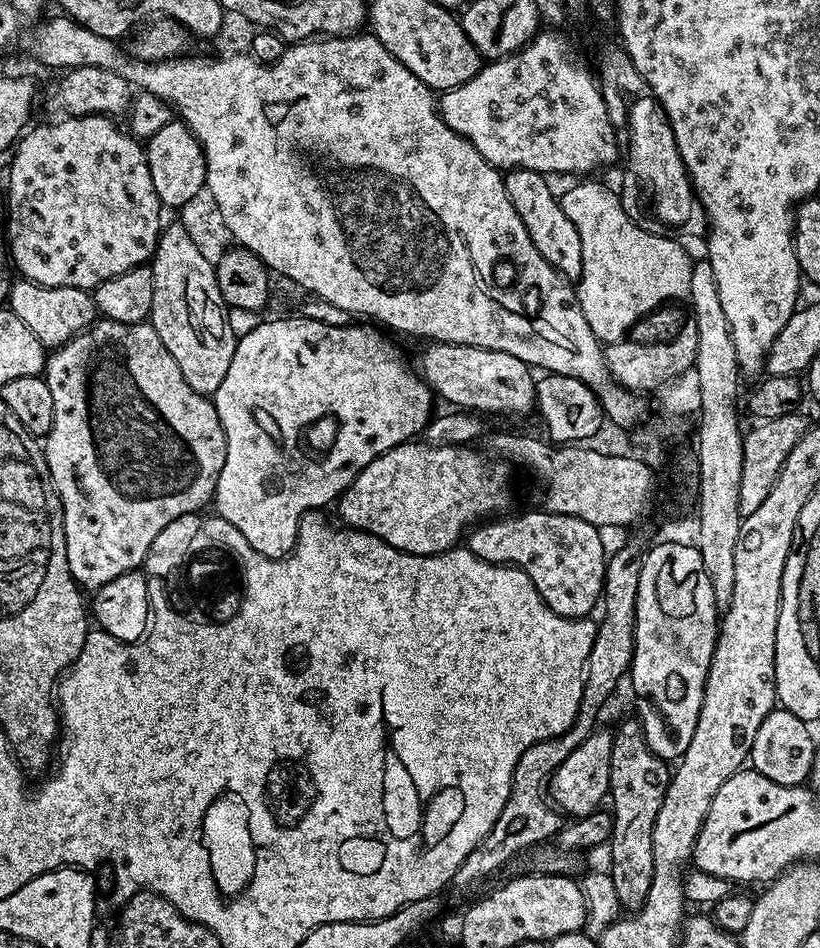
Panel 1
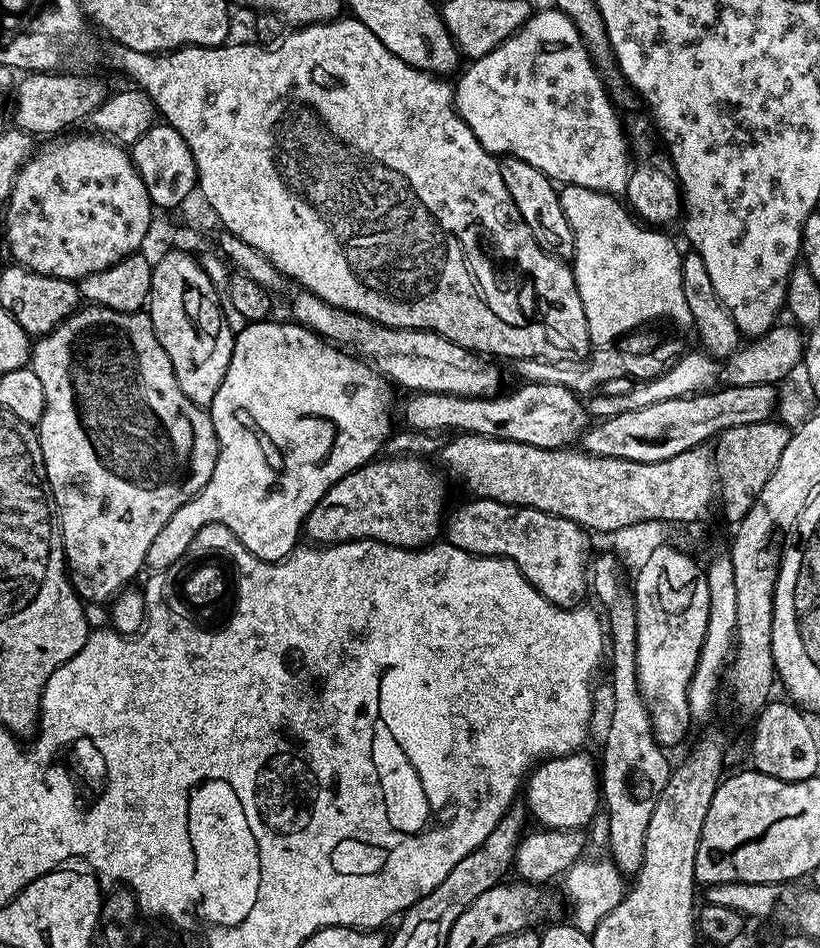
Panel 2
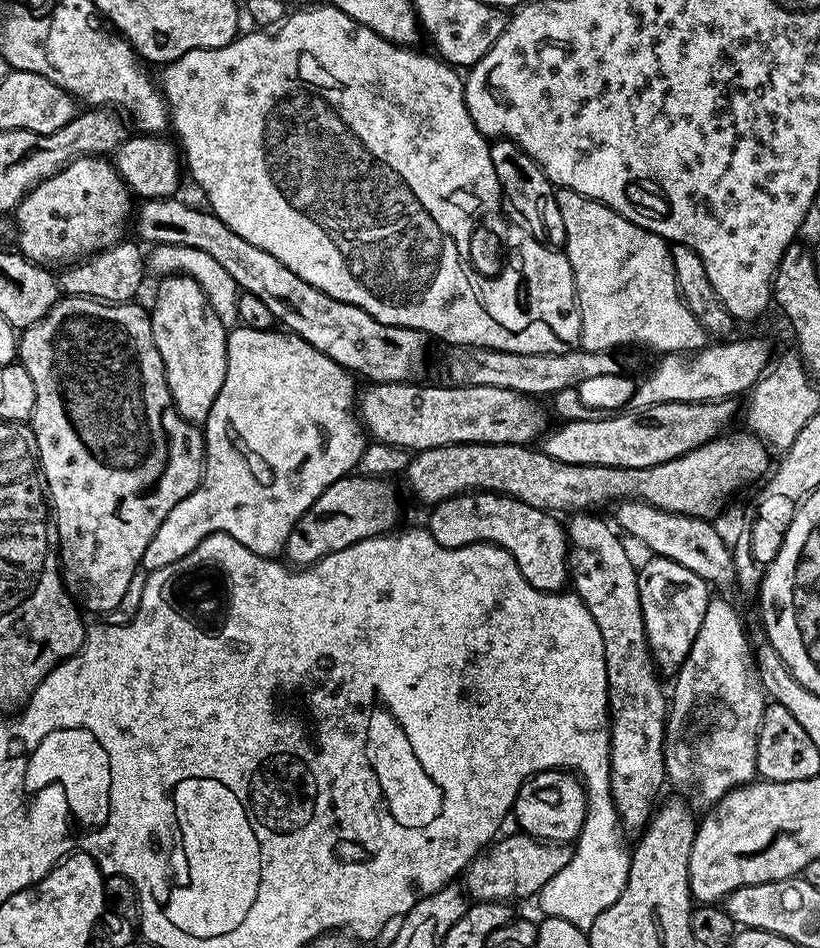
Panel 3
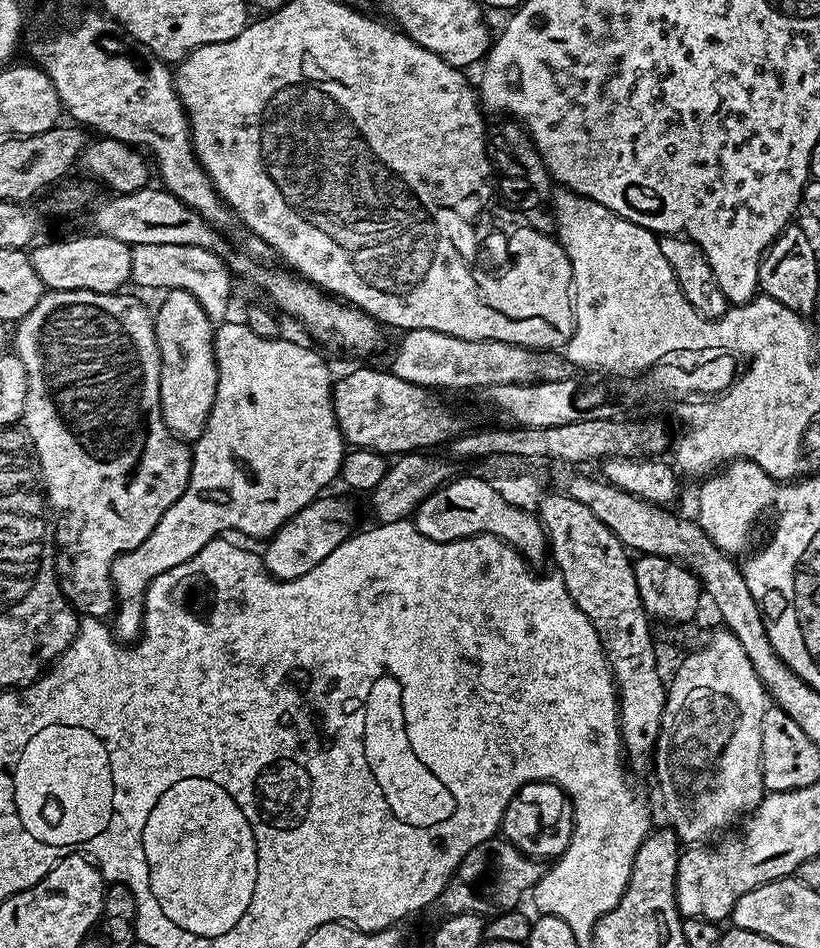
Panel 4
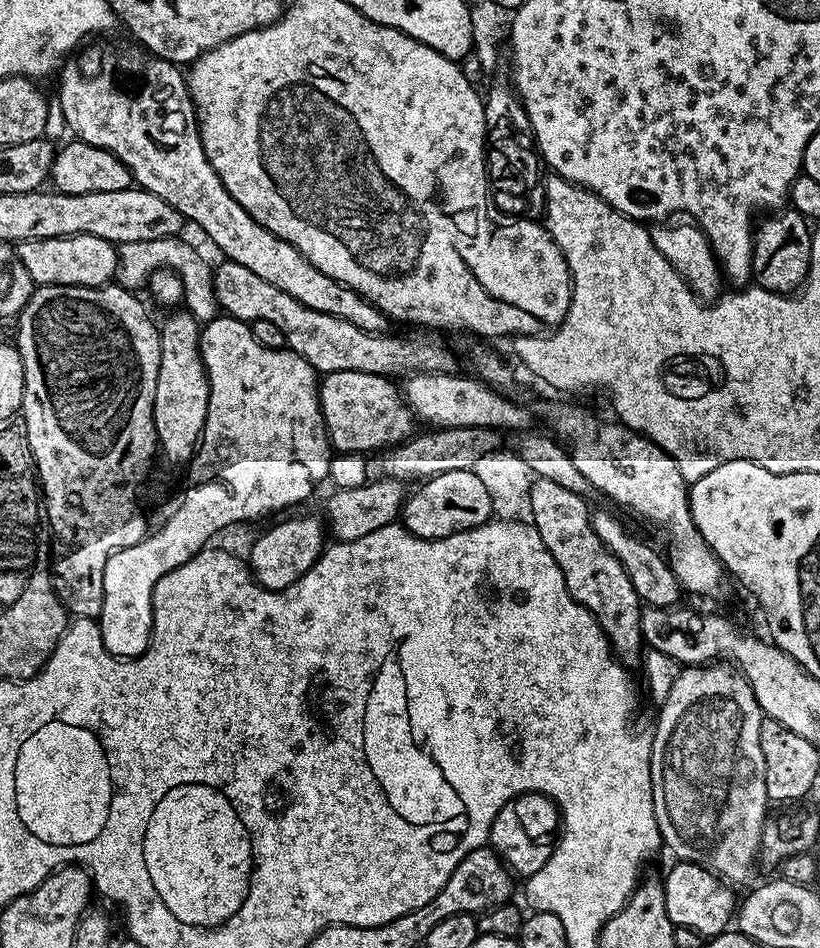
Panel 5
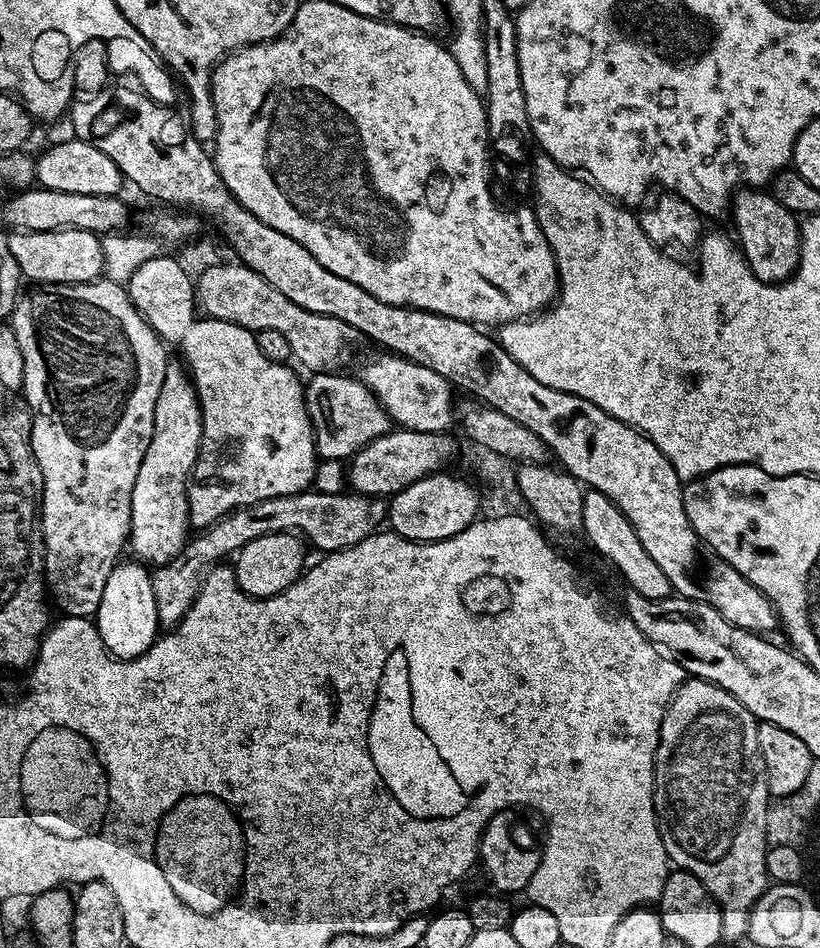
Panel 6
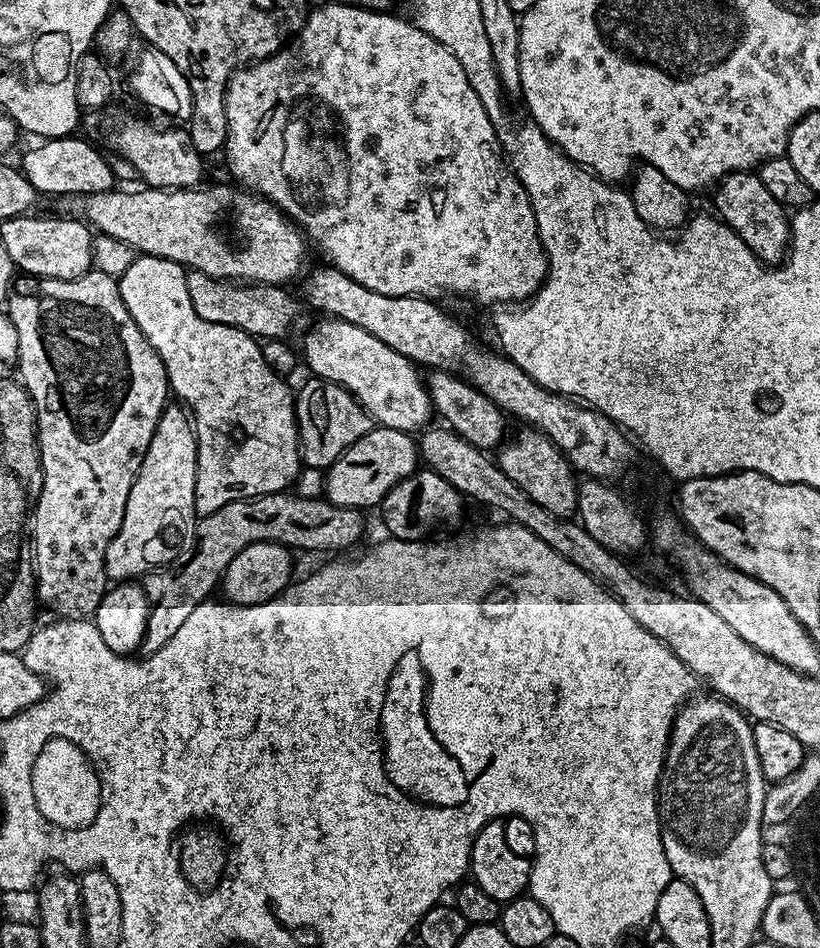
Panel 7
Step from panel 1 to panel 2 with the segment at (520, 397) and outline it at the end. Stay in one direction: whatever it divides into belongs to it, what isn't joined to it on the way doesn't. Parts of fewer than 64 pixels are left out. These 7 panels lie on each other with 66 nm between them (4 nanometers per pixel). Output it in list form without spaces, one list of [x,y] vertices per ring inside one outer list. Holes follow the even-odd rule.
[[[307,290],[297,291],[292,300],[291,319],[371,364],[393,385],[409,388],[409,393],[437,392],[447,396],[482,398],[501,391],[500,372],[491,359],[442,338],[442,334],[421,328],[391,328],[345,308],[336,308]]]

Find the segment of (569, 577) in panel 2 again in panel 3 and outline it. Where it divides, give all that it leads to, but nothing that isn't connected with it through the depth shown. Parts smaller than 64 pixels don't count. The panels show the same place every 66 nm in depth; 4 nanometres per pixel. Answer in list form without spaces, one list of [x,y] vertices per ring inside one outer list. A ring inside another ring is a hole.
[[[464,492],[441,500],[431,509],[426,530],[436,544],[461,548],[471,544],[493,544],[514,558],[518,570],[538,590],[559,593],[569,579],[568,538],[555,515],[499,492]]]

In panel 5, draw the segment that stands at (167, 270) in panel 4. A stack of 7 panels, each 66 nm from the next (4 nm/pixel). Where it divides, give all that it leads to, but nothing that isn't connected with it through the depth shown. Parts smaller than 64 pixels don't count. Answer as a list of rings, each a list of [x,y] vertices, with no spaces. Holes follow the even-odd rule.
[[[167,236],[160,239],[146,239],[145,241],[126,242],[117,247],[117,264],[115,281],[121,288],[128,291],[143,289],[150,276],[158,269],[165,268],[177,273],[183,284],[185,309],[201,324],[215,320],[219,313],[219,304],[213,293],[213,267],[208,264],[199,252],[183,237]]]

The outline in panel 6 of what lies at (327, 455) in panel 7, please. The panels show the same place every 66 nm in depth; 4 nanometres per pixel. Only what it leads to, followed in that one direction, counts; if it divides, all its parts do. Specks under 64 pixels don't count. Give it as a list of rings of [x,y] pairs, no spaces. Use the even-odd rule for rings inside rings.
[[[336,370],[317,372],[311,377],[313,380],[306,384],[308,417],[316,439],[316,454],[321,461],[347,461],[358,450],[362,450],[362,446],[374,442],[374,438],[382,438],[394,428],[392,417],[380,405],[379,398],[364,385],[363,380],[355,375],[340,374]]]

